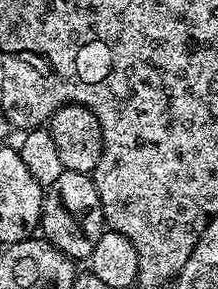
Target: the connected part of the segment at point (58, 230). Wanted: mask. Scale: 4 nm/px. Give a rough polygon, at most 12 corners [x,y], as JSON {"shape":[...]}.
{"shape":[[64,169],[46,187],[42,237],[90,259],[105,229],[94,177]]}

